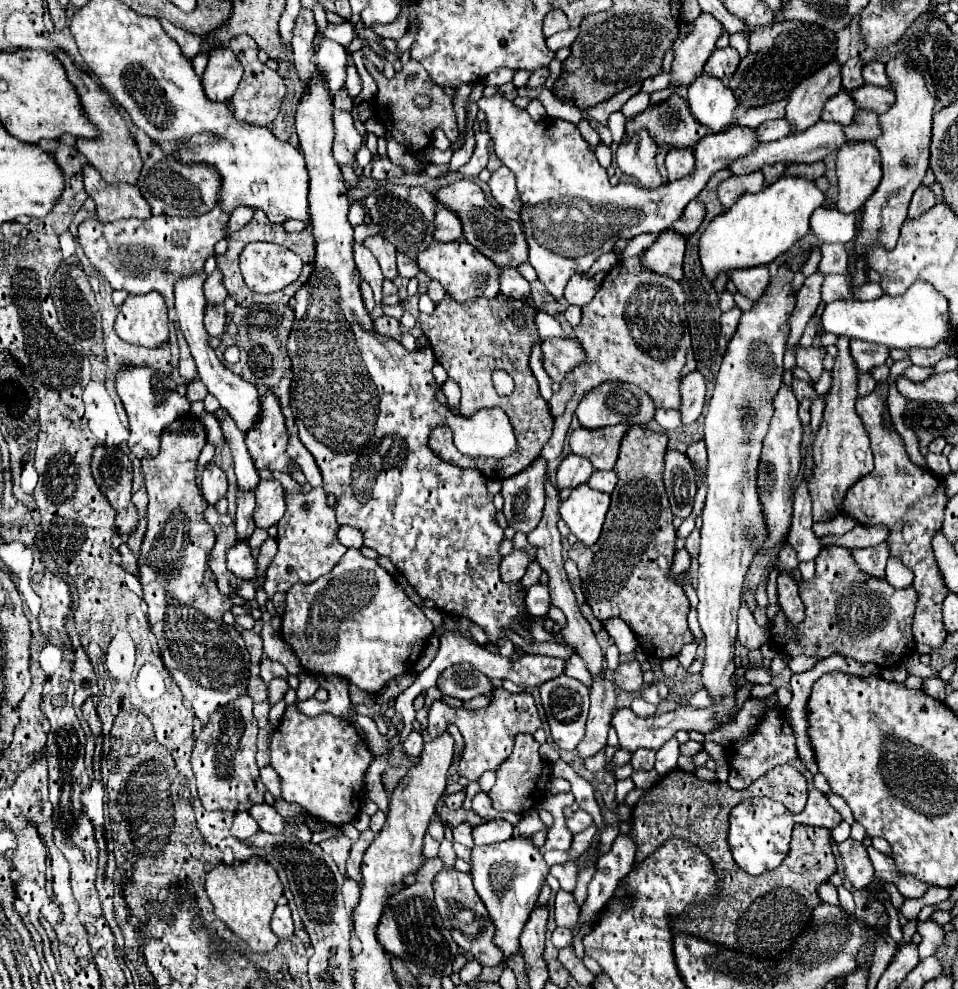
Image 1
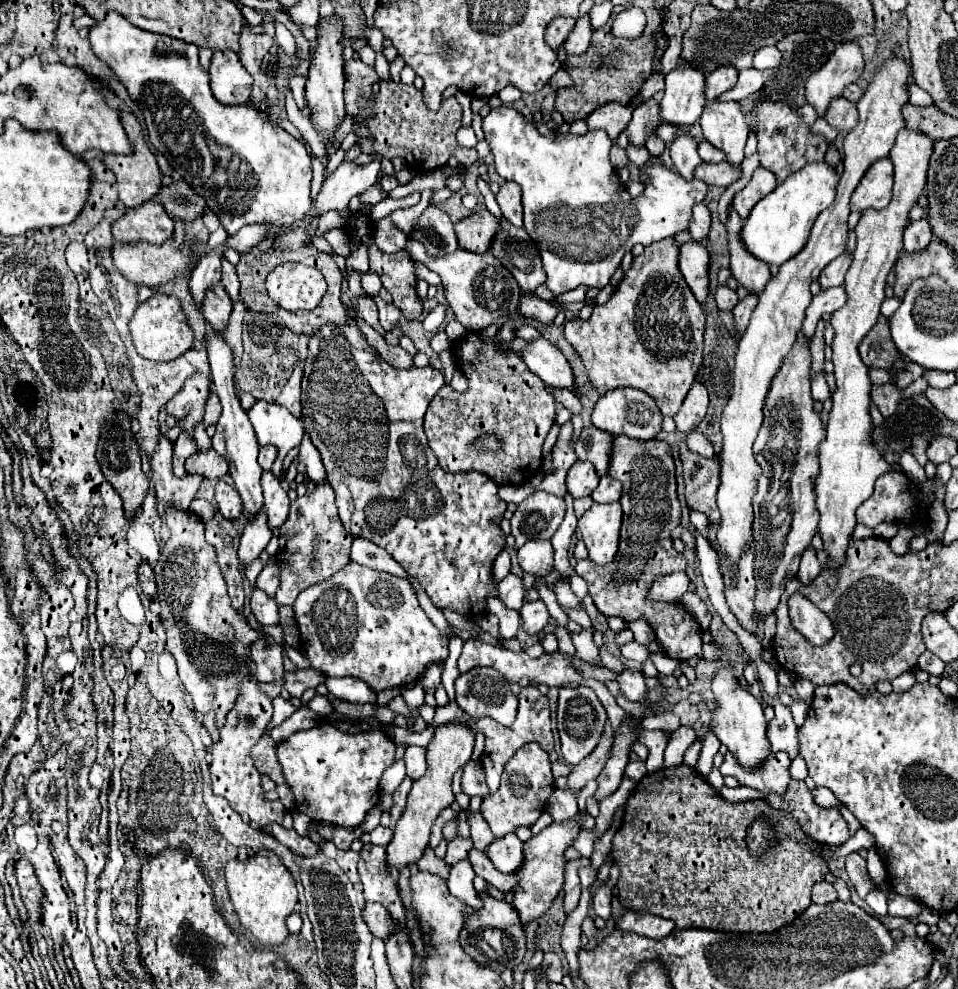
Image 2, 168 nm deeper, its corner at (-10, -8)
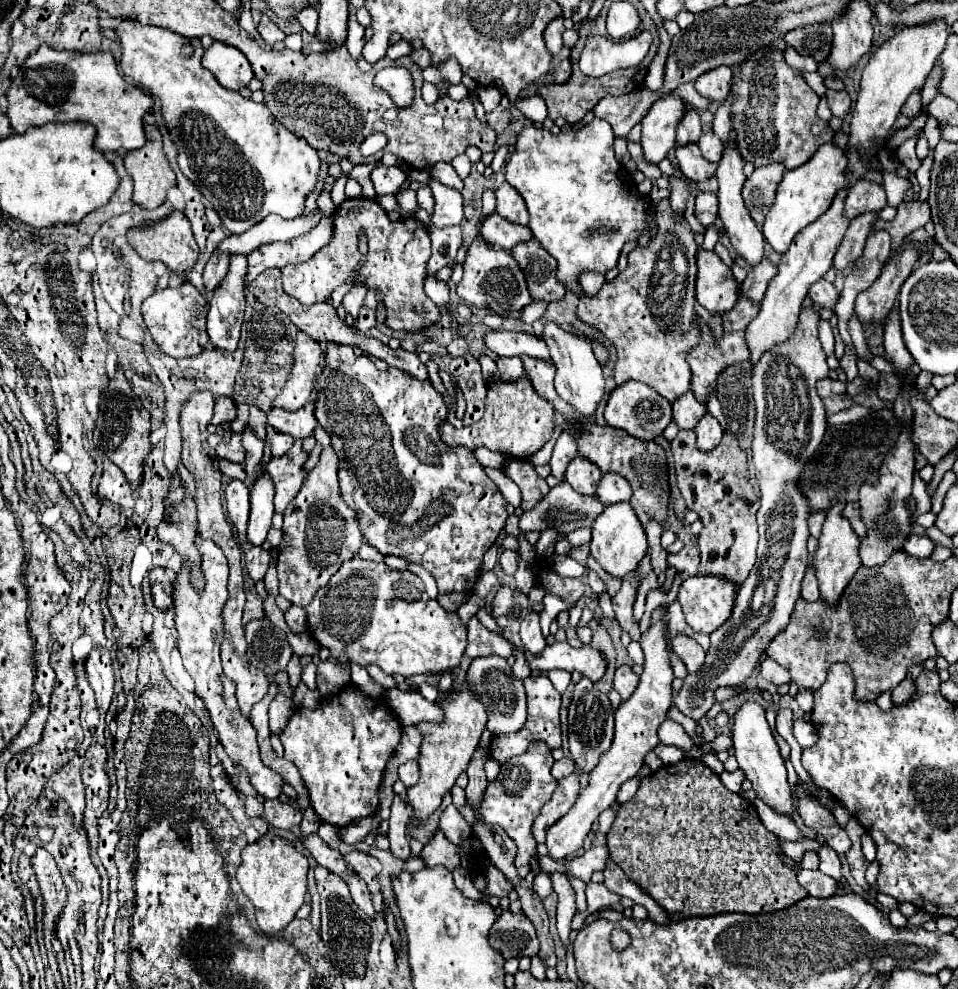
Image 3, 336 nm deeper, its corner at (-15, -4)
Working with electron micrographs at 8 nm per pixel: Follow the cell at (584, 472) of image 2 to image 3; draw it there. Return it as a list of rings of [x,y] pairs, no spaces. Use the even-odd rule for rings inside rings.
[[[577,456],[571,460],[571,464],[565,470],[565,482],[569,482],[571,488],[579,494],[595,494],[601,474],[603,472],[599,468],[595,468],[593,462]]]

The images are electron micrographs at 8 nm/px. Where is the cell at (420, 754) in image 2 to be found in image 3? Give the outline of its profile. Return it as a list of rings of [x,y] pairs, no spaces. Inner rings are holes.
[[[409,760],[403,766],[399,766],[399,780],[409,788],[413,784],[417,784],[419,780],[419,764],[417,760]]]

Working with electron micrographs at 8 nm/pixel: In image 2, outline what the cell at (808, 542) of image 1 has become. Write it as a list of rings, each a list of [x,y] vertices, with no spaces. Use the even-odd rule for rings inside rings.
[[[810,546],[806,548],[806,552],[802,554],[802,562],[800,562],[800,570],[798,570],[798,580],[808,584],[810,580],[814,580],[820,572],[820,564],[818,564],[818,558],[816,558],[816,550]]]

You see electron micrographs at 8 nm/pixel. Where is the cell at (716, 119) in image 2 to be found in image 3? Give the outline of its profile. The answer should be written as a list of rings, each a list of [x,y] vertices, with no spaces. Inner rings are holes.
[[[731,132],[731,144],[729,148],[725,150],[723,154],[723,160],[719,162],[719,168],[715,172],[717,180],[719,180],[719,218],[723,222],[723,228],[725,228],[725,234],[729,236],[731,244],[735,246],[737,254],[743,256],[747,260],[749,266],[755,266],[763,256],[765,256],[765,238],[761,234],[761,230],[755,226],[755,222],[751,220],[745,204],[743,204],[743,198],[741,198],[741,188],[743,188],[743,182],[745,182],[745,174],[743,174],[743,160],[741,160],[741,154],[735,146],[735,136]]]

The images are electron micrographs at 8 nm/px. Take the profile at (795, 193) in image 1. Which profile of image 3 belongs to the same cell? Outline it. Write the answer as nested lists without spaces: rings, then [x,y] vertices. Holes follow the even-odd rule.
[[[835,142],[819,146],[815,156],[811,156],[811,160],[807,160],[803,166],[799,166],[795,170],[785,172],[785,176],[777,188],[775,204],[771,206],[767,220],[763,224],[763,236],[773,246],[775,252],[785,254],[789,244],[793,242],[795,234],[799,230],[803,230],[807,224],[815,222],[823,212],[827,212],[827,208],[831,206],[831,202],[839,190],[849,188],[847,172],[849,172],[847,152],[839,146],[835,146]]]

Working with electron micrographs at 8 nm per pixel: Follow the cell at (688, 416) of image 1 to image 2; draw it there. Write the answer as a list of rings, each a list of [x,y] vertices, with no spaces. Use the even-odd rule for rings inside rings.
[[[694,382],[694,388],[690,388],[680,412],[674,416],[676,428],[680,432],[692,432],[706,416],[706,408],[708,408],[706,386],[702,382]]]

